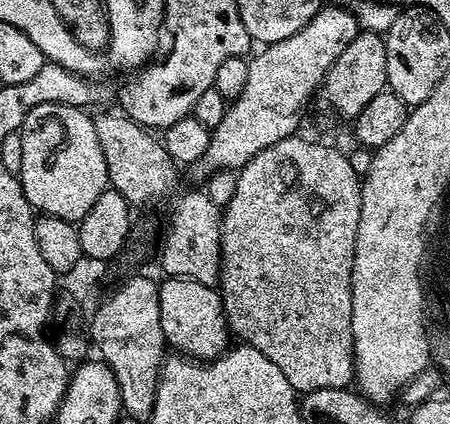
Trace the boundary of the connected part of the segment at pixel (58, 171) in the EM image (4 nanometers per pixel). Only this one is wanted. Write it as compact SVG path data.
M65 104L34 106L19 130L22 138L20 185L37 213L79 222L90 214L98 194L109 187L106 158L95 134L95 122L83 108Z

